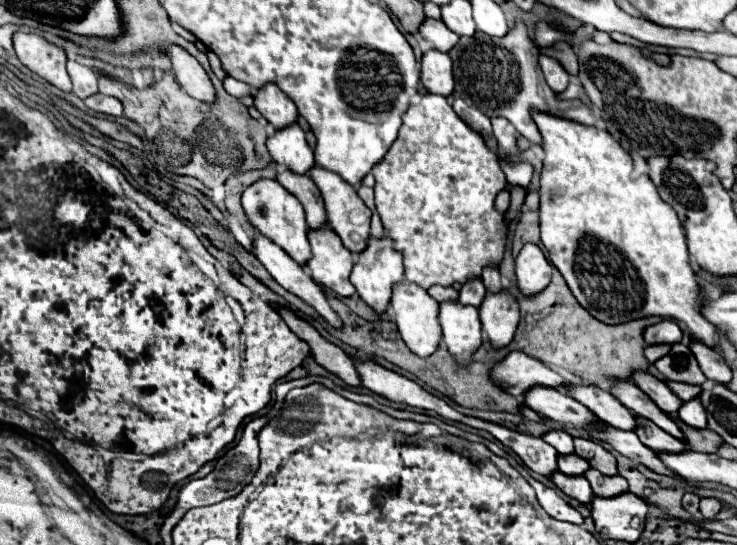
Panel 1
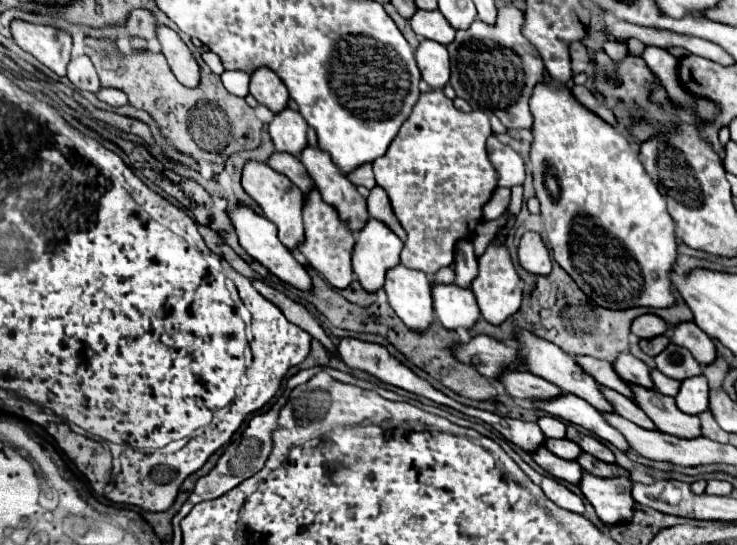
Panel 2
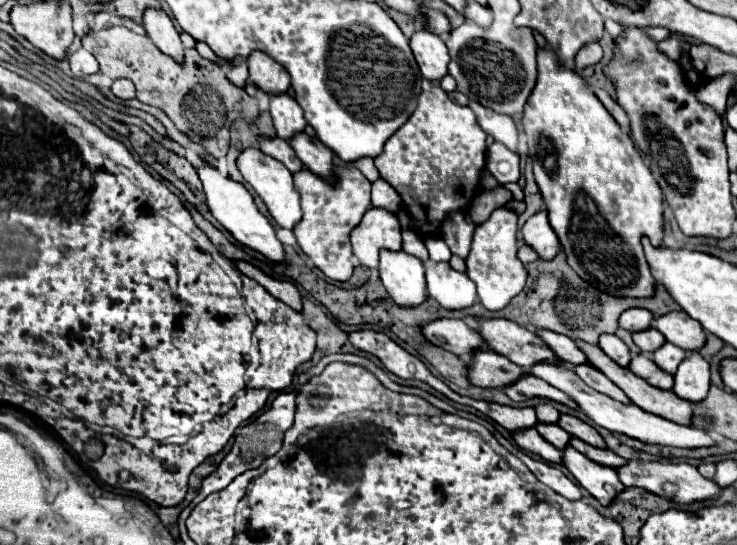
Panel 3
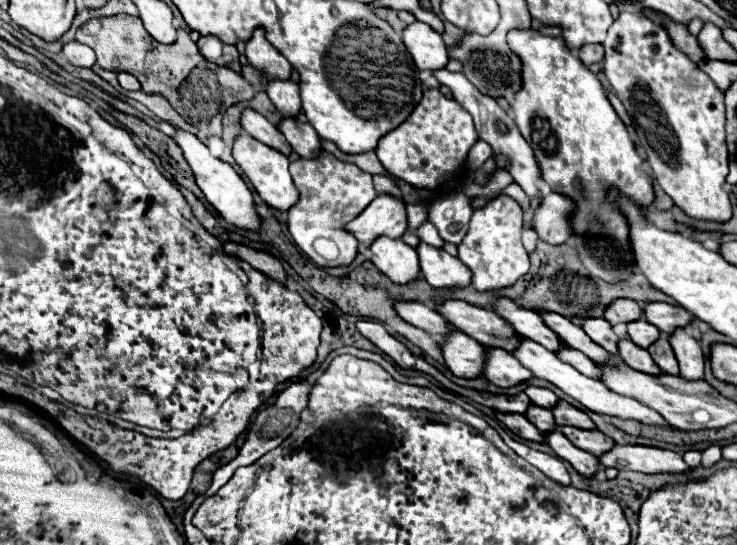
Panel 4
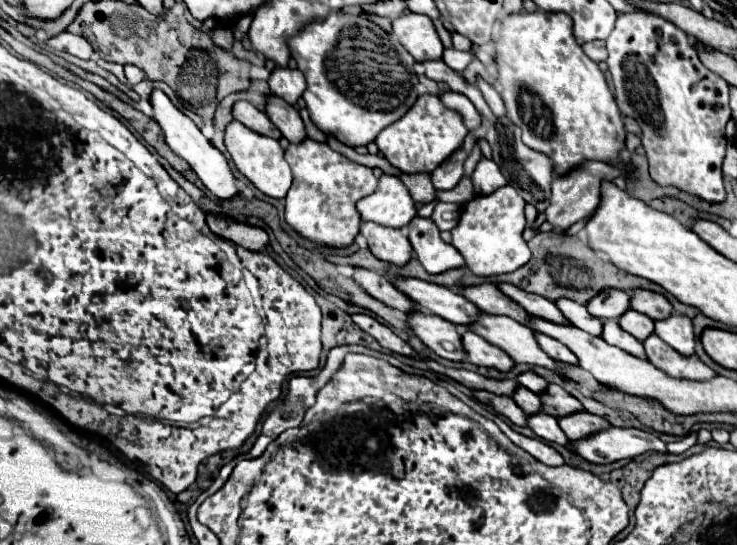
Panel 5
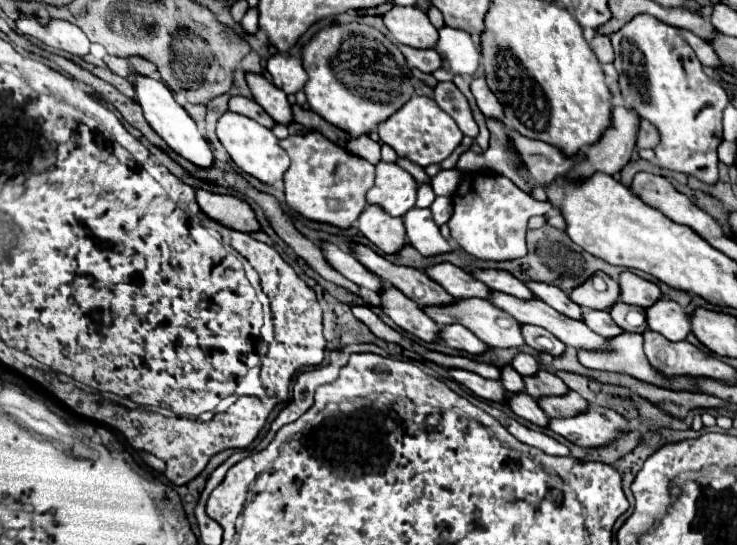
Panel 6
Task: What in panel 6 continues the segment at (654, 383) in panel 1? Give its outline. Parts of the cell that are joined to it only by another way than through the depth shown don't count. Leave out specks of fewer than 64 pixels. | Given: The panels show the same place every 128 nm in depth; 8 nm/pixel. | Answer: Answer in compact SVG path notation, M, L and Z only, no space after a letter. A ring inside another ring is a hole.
M526 282L526 286L540 298L544 300L548 306L552 306L554 310L562 312L564 316L570 316L574 320L584 320L582 316L582 308L578 304L574 304L566 292L562 292L556 286L548 286L548 284L540 284L540 282Z

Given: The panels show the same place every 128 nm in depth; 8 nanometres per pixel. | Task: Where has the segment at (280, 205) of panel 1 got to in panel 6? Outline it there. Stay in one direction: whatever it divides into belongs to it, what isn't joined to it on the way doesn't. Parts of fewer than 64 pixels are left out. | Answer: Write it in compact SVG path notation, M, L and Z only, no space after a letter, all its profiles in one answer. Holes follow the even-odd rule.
M226 112L226 114L218 120L216 132L218 132L218 140L222 142L222 146L226 148L226 152L230 154L230 158L234 160L234 164L236 164L242 172L246 172L246 174L258 178L260 182L264 182L264 184L268 184L268 186L274 186L274 184L282 182L284 172L290 168L290 158L288 158L288 154L278 146L278 138L276 138L268 128L264 128L262 124L250 120L250 118L242 116L242 114Z

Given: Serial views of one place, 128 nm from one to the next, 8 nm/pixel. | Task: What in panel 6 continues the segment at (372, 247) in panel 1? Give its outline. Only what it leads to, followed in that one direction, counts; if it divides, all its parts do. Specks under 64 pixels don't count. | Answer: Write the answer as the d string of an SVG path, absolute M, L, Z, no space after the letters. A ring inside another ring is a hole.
M380 162L376 166L376 184L368 190L366 202L380 206L390 216L404 216L416 202L418 184L414 178L396 164Z

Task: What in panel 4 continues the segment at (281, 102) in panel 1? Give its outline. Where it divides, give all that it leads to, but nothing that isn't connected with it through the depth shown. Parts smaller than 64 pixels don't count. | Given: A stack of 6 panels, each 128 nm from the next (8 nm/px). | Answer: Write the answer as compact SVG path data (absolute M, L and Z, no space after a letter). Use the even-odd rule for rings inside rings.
M260 28L254 30L254 36L246 42L246 58L252 68L274 80L288 80L292 74L288 60L264 38Z

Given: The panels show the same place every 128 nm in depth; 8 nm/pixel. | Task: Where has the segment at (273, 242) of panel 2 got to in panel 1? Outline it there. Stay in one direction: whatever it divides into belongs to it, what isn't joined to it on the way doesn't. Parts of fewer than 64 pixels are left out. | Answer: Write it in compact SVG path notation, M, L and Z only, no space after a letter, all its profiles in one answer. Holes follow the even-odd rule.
M256 234L254 254L262 262L262 266L270 272L270 276L284 290L296 294L300 300L304 300L308 306L312 306L332 328L336 328L336 330L342 328L342 320L330 308L322 288L308 276L306 268L298 266L280 246L276 246L276 244L272 244L272 240Z

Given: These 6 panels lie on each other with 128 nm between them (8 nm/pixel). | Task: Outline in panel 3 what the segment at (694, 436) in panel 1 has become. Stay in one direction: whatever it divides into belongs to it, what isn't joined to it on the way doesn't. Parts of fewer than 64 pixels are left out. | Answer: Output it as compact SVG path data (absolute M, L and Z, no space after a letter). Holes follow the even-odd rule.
M576 342L578 346L580 346L580 350L588 356L588 360L592 362L592 364L596 364L596 368L600 370L600 372L604 372L614 384L618 384L622 390L624 390L624 394L634 402L634 404L638 404L640 408L644 408L644 412L652 412L652 414L658 414L658 416L664 416L666 420L674 420L674 424L680 424L680 426L690 426L690 422L692 422L692 406L688 404L688 402L684 402L684 400L680 400L674 392L670 392L670 390L660 390L660 388L654 388L654 386L650 386L646 380L642 380L640 376L636 376L634 372L630 372L628 368L622 368L622 366L618 366L616 362L612 362L598 346L586 346L586 344L582 344L582 342Z

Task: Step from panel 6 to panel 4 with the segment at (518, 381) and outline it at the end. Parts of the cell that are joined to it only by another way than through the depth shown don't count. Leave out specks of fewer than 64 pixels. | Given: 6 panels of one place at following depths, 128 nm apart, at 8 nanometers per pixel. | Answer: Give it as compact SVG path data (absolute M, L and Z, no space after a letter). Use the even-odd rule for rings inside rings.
M530 406L528 408L528 414L526 418L542 432L542 434L548 434L548 432L554 432L558 430L556 422L554 422L554 416L552 416L552 410L546 410L546 408L540 408L540 406Z

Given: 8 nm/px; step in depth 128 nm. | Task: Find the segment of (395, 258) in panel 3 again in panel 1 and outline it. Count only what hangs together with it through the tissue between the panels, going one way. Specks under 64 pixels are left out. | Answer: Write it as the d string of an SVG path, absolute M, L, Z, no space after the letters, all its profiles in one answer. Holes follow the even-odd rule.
M400 282L394 288L394 296L392 296L392 310L396 314L394 322L398 326L398 332L402 336L402 340L406 342L406 346L420 358L428 358L436 352L436 348L440 346L442 340L442 328L438 322L438 302L418 284L412 282Z

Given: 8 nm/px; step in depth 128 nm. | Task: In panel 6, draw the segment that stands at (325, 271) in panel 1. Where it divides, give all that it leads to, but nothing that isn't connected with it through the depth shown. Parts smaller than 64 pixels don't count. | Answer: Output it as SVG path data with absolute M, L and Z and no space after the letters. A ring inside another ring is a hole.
M320 132L288 136L286 140L280 140L280 146L292 160L290 170L284 174L288 208L312 222L330 224L342 230L350 228L366 208L366 192L374 184L374 166L368 160L338 148Z

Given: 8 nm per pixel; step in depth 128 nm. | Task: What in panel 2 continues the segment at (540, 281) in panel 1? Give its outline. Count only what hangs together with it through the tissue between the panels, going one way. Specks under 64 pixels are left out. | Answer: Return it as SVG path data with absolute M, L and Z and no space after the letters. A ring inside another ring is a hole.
M526 232L518 248L520 266L534 276L548 276L552 270L552 258L546 246L546 240L536 232Z

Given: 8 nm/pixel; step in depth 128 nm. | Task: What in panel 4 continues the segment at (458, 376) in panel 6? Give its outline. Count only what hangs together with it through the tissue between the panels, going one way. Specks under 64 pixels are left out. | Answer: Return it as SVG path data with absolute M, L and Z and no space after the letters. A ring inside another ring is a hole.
M496 414L496 418L510 430L510 432L514 432L518 438L522 438L522 440L530 440L530 442L540 442L540 444L544 444L546 440L544 440L544 436L536 430L536 428L532 428L532 424L524 418L524 416L520 416L520 414Z

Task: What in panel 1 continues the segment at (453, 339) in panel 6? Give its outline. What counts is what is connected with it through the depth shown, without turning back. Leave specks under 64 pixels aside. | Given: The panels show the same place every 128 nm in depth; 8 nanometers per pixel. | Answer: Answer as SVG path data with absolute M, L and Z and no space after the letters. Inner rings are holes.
M606 424L606 430L594 428L594 430L588 430L588 434L598 436L600 440L604 440L604 442L608 442L612 448L616 448L622 456L628 456L628 458L632 458L632 460L638 460L638 462L642 462L644 466L648 466L650 470L654 470L654 472L658 472L658 474L672 476L672 478L680 478L678 474L670 472L670 470L666 468L666 464L664 464L650 448L646 448L646 446L638 440L638 436L636 436L634 432L614 430L612 426Z

